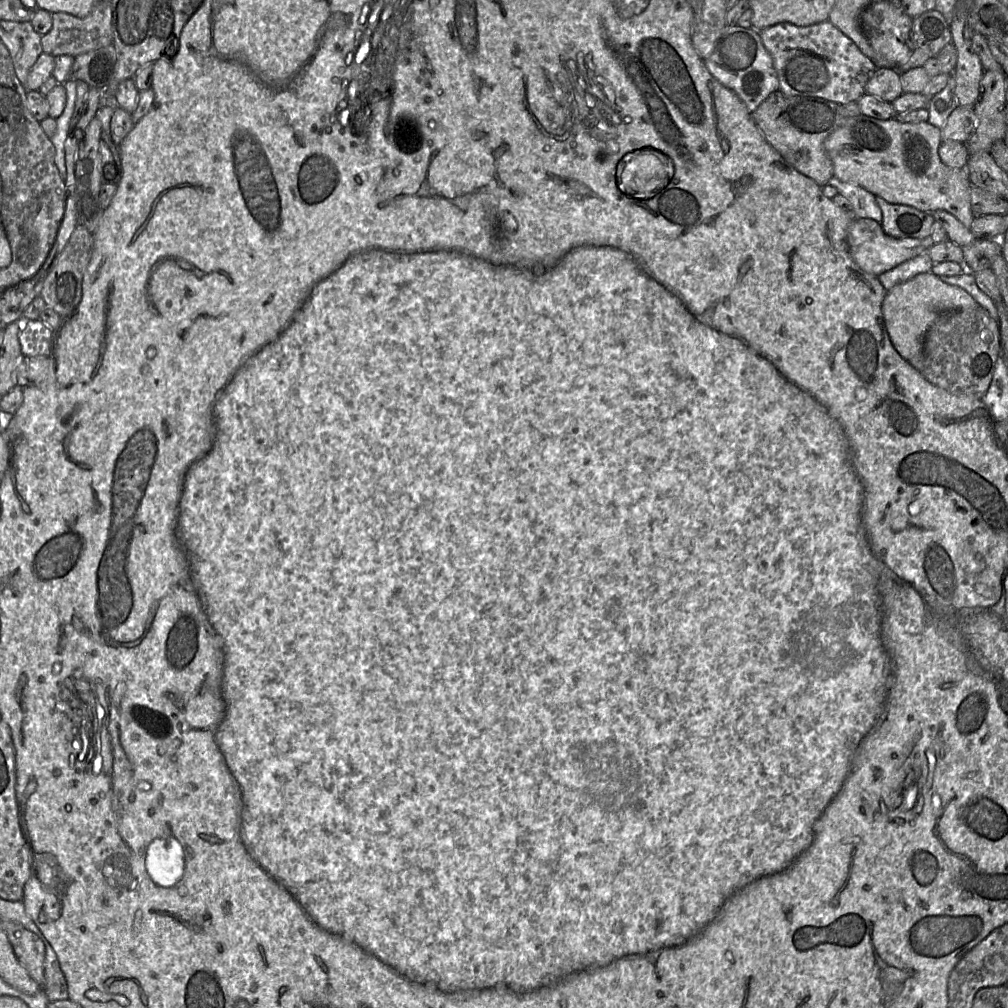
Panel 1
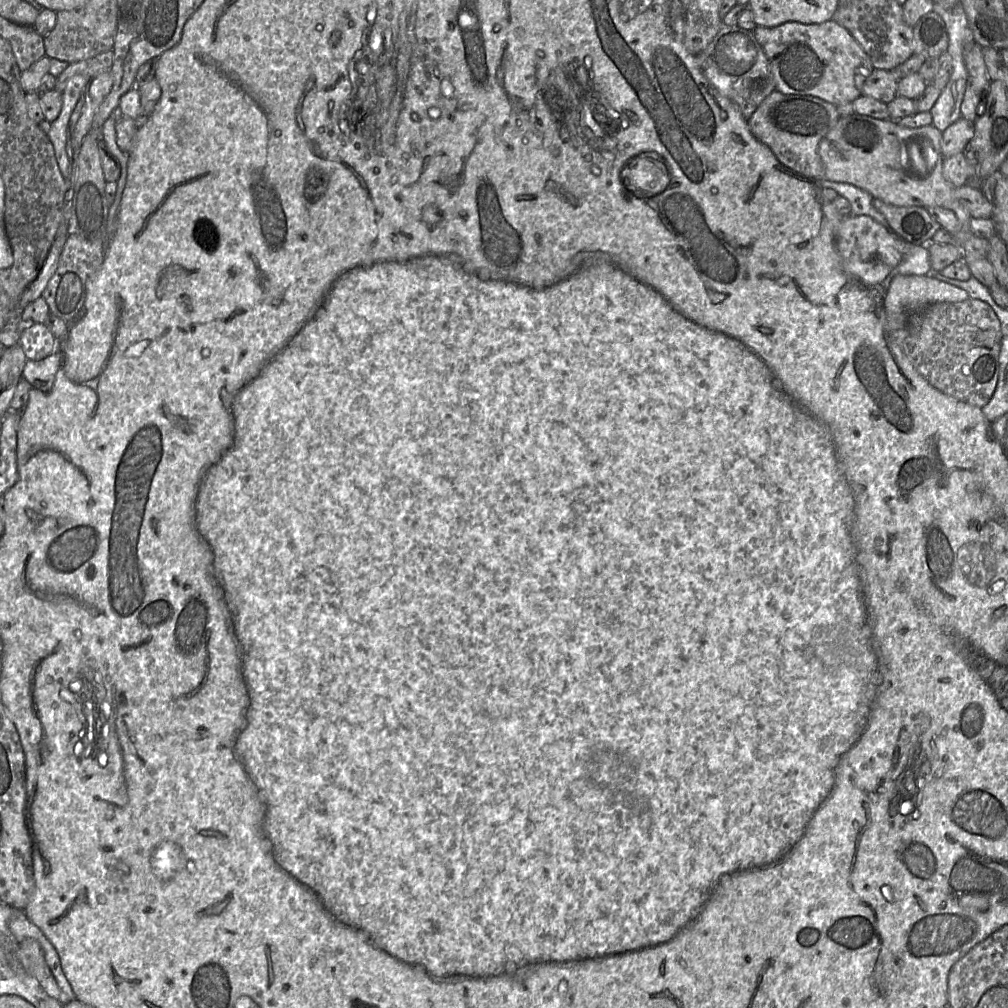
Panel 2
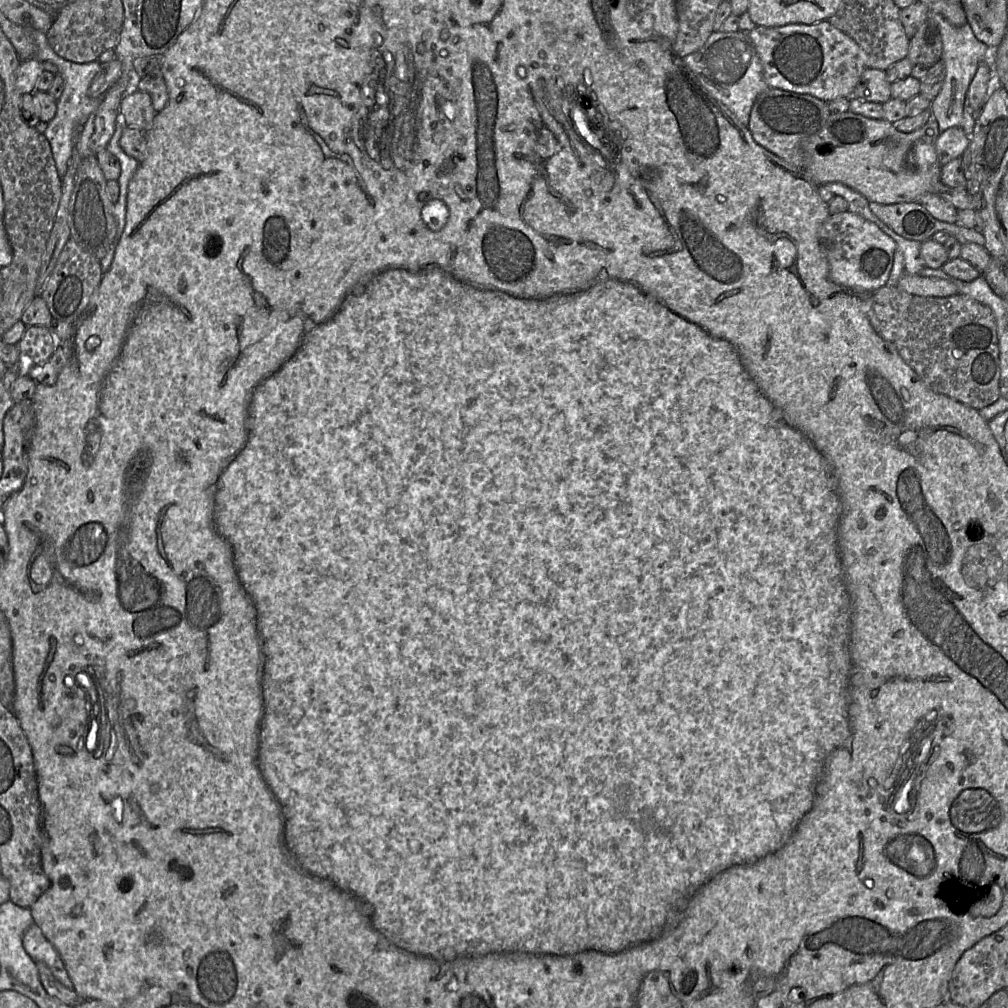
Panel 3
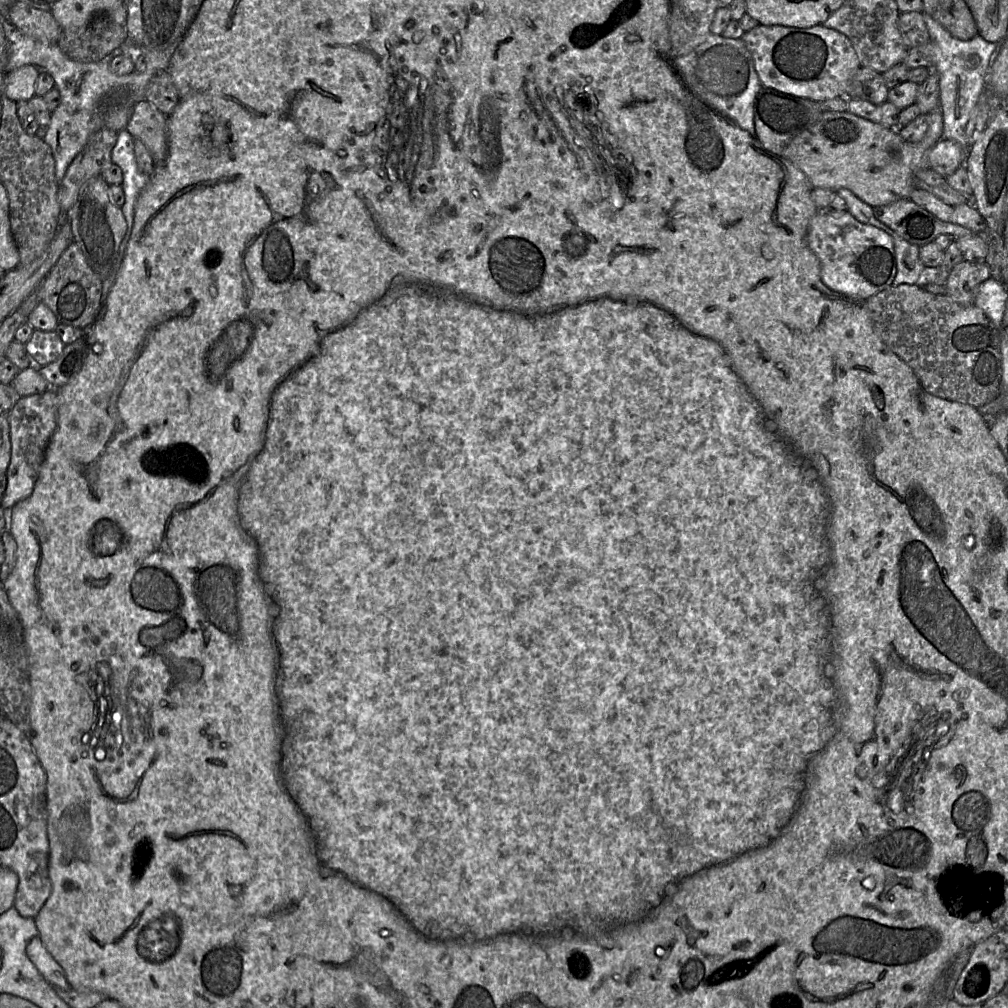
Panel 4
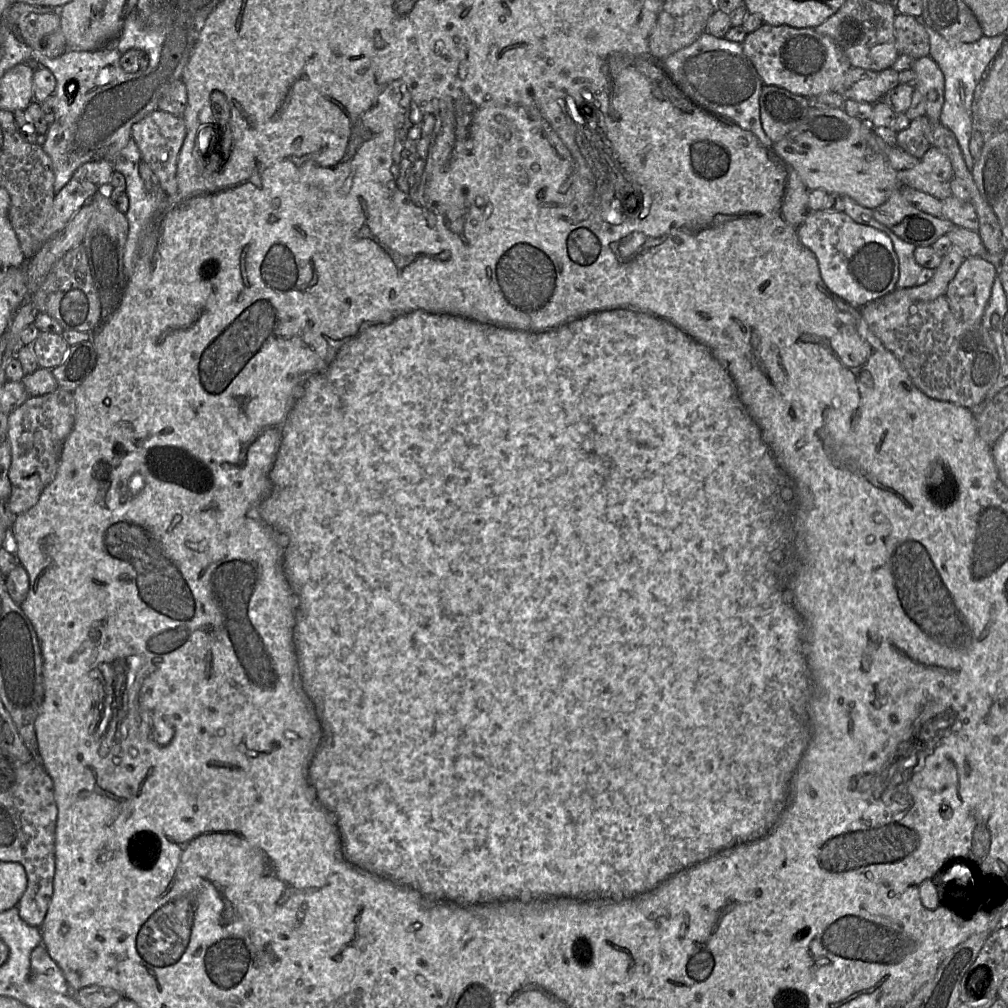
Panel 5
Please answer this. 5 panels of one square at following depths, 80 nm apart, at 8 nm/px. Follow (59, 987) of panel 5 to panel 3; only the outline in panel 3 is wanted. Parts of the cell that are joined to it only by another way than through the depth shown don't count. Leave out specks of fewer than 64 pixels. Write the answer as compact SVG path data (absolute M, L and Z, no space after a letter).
M34 923L23 934L22 945L35 962L44 963L61 984L68 989L73 989L60 955Z

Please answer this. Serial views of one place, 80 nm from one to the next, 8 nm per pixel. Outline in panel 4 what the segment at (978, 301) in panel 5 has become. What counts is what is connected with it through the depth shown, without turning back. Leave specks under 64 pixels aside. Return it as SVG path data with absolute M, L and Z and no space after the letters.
M963 259L951 270L945 283L945 292L962 305L972 305L976 289L989 278L990 270L985 262L972 263Z

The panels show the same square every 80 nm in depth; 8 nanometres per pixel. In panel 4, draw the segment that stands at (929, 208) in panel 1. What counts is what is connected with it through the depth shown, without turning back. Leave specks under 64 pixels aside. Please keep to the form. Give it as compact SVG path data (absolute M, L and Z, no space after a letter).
M940 106L934 108L929 113L929 126L924 138L919 142L905 141L895 128L888 128L879 122L873 122L862 117L856 116L848 111L843 112L822 112L817 121L805 128L798 135L796 135L786 146L782 153L782 157L791 161L796 167L803 171L808 177L813 188L827 188L829 190L838 190L846 188L853 192L859 199L870 205L871 207L883 206L892 203L899 199L909 199L911 192L914 190L913 174L919 168L930 168L928 166L928 154L934 144L942 138L943 132L943 118Z

